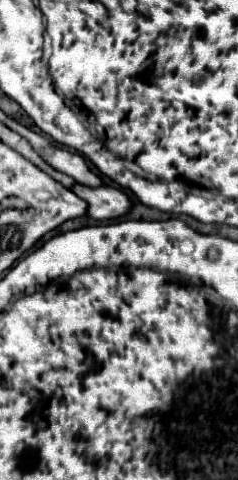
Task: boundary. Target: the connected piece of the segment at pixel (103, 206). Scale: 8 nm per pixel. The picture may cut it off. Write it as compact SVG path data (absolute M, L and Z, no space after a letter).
M77 184L71 190L77 196L81 196L83 200L89 202L89 216L93 216L97 220L119 218L119 216L127 214L131 210L131 206L133 206L129 196L119 188L111 188L111 186L89 188L89 186Z

